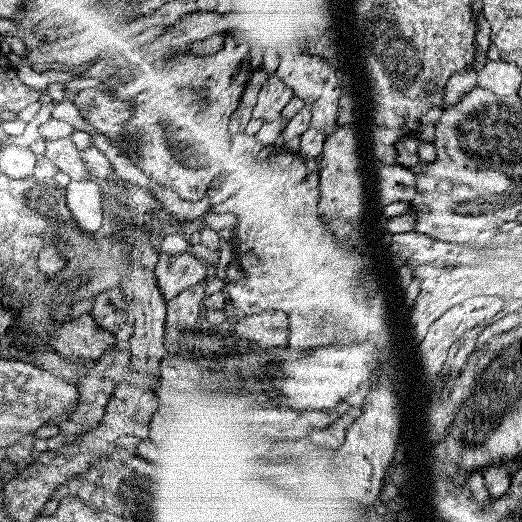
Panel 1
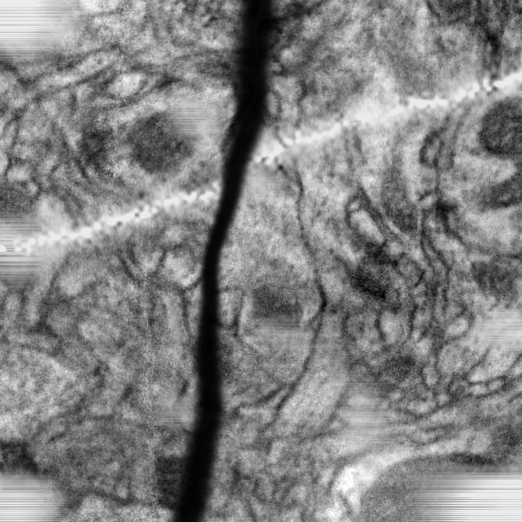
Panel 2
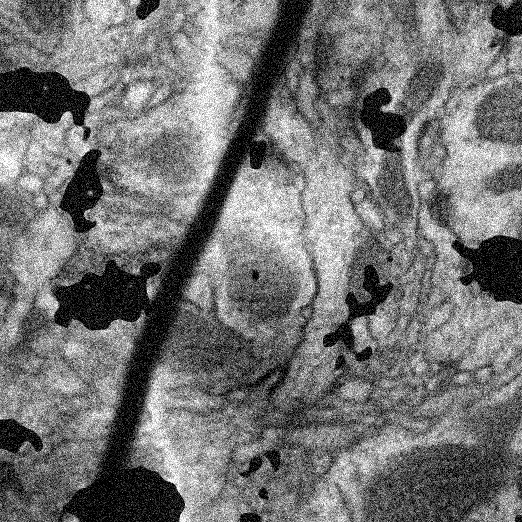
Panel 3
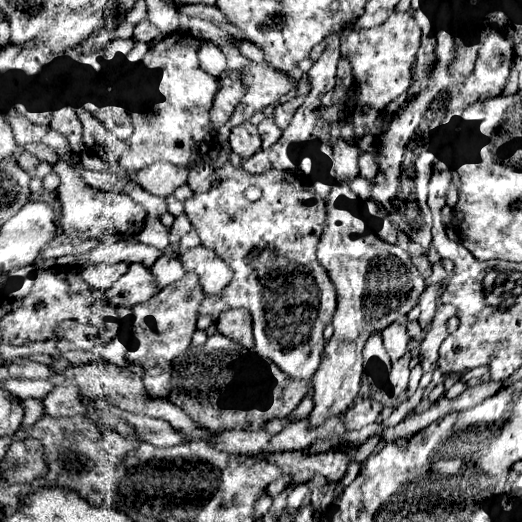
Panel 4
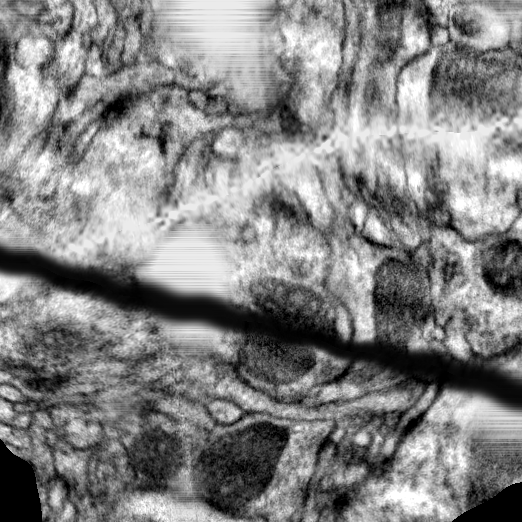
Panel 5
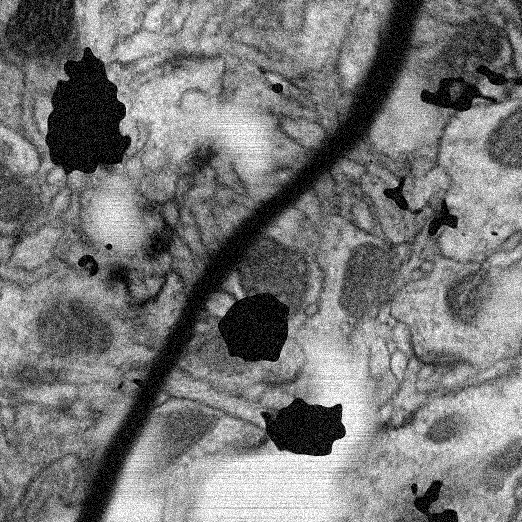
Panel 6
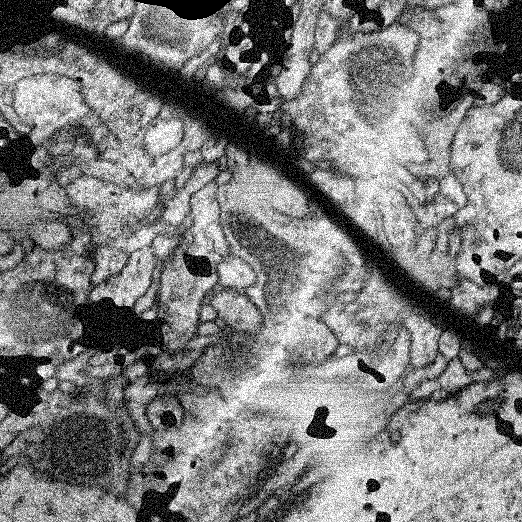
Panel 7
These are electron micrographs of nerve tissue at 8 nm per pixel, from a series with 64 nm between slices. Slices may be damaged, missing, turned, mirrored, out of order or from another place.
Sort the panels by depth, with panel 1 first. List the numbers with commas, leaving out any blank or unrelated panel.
1, 2, 3, 4, 5, 6, 7

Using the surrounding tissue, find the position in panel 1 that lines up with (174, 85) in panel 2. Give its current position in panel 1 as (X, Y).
(182, 57)

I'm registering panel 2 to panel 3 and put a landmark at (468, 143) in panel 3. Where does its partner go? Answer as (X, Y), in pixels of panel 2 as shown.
(475, 155)

